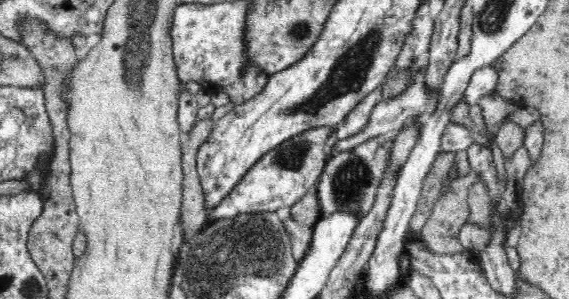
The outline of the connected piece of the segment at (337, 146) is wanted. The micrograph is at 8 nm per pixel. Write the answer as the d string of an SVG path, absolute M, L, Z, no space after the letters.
M418 80L408 88L405 88L398 96L395 96L394 98L388 97L387 99L381 100L378 104L375 104L375 107L373 107L374 110L371 112L371 119L369 119L368 125L363 127L363 130L365 131L353 135L353 137L349 137L349 139L337 141L327 150L328 161L342 152L351 152L352 150L355 150L358 146L365 144L368 139L396 133L413 117L423 116L424 118L428 118L438 104L439 94L440 89L434 91L434 89L426 87L422 80Z

